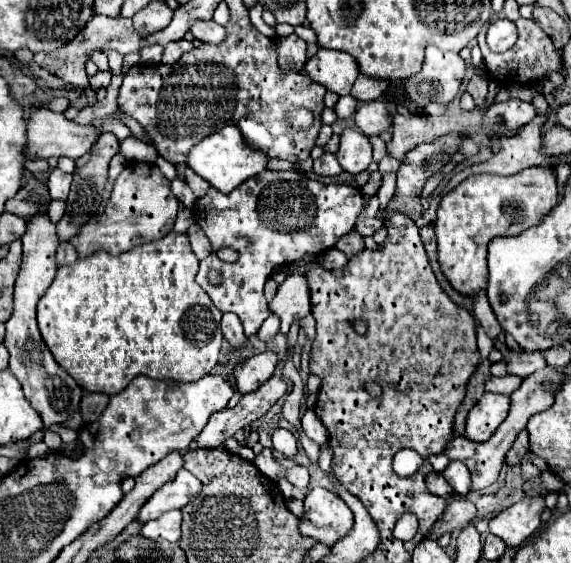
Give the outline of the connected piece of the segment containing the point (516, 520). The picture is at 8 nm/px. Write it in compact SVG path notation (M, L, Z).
M526 495L490 521L490 533L504 539L508 547L520 547L540 527L544 509L544 495Z

